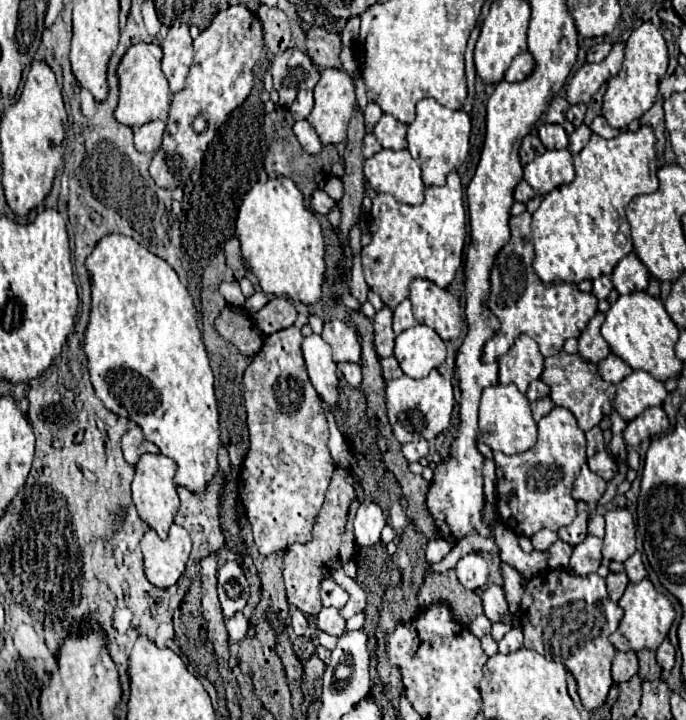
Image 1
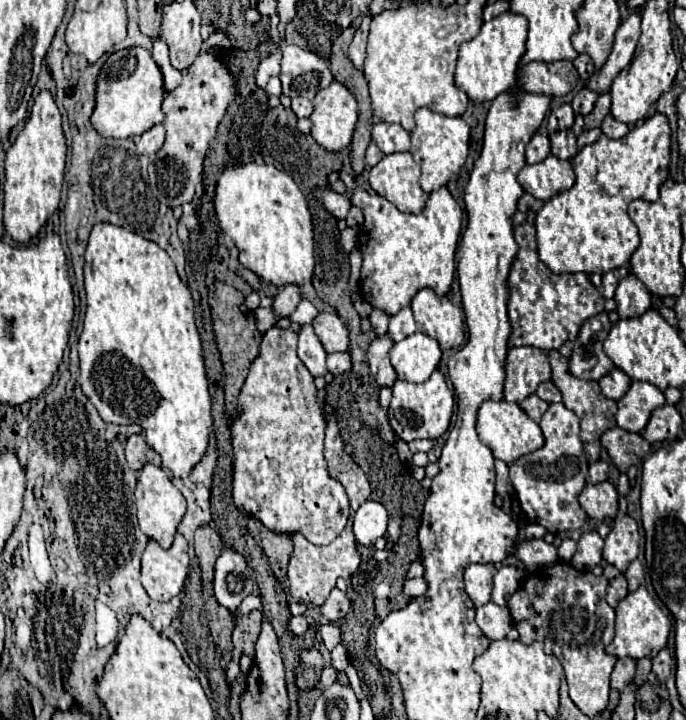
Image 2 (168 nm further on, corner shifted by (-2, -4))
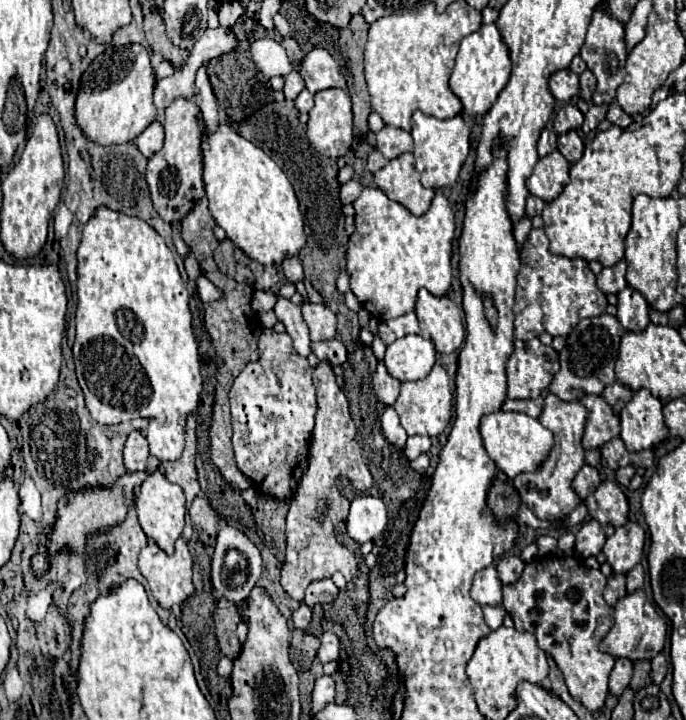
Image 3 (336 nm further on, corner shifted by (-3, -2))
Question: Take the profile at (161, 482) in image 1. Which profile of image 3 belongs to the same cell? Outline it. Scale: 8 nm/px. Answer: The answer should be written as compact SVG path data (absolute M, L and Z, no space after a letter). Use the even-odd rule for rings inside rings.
M155 470L139 488L135 498L135 510L139 516L139 524L147 538L151 538L165 554L171 556L175 540L181 536L185 526L185 494L183 490L169 482L159 470Z

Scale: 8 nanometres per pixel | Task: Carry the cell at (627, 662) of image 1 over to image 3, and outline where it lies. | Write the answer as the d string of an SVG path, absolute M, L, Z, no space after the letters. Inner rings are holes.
M617 658L615 668L613 668L611 676L609 676L609 692L615 694L615 696L619 696L629 686L631 676L633 676L633 664L631 664L631 660Z

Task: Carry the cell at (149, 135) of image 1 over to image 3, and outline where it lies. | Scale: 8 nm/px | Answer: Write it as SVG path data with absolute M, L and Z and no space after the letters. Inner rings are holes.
M155 120L151 122L137 138L135 138L137 148L141 150L143 156L153 156L155 152L159 152L163 148L163 126Z

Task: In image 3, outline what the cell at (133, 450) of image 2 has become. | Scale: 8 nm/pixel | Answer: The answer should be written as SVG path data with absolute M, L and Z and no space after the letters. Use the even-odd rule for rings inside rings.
M137 430L131 432L129 438L127 438L123 458L125 458L125 468L131 470L131 472L135 472L135 470L155 472L161 466L161 462L155 456L151 456L147 440Z

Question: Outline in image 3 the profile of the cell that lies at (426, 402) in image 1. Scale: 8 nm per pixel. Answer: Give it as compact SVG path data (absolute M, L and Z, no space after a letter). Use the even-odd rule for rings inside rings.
M435 364L427 378L415 380L415 382L403 382L401 392L393 404L401 418L401 426L407 430L409 436L425 434L425 436L439 436L449 420L451 420L451 408L453 408L453 384L447 372Z

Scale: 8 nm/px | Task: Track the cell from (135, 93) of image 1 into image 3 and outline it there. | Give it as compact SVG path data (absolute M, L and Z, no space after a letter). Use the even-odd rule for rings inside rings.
M141 44L107 46L81 76L75 98L75 120L81 132L91 142L103 146L131 142L155 120L153 88L155 74L149 62L149 52Z

